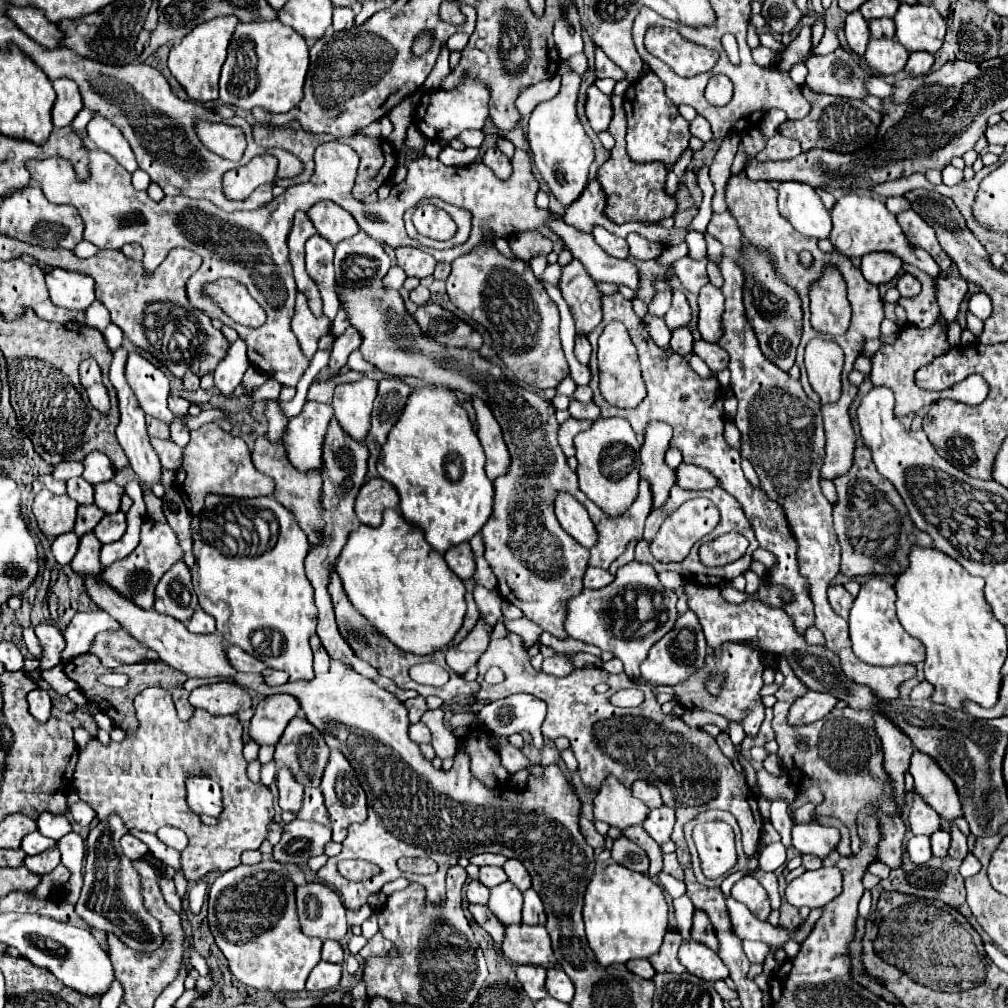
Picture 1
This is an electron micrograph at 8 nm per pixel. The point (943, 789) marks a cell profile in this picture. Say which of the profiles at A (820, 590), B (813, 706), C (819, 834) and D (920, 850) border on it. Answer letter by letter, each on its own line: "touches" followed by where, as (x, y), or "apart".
A: touches (910, 758)
B: apart
C: apart
D: apart

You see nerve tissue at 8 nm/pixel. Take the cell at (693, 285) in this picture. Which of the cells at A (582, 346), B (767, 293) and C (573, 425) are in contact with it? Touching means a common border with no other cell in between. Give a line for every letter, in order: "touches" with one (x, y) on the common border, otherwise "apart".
A: apart
B: apart
C: apart

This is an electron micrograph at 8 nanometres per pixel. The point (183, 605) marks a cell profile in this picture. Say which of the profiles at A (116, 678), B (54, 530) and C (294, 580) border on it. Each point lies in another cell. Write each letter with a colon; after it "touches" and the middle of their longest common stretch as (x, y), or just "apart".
A: apart
B: apart
C: touches (195, 592)

